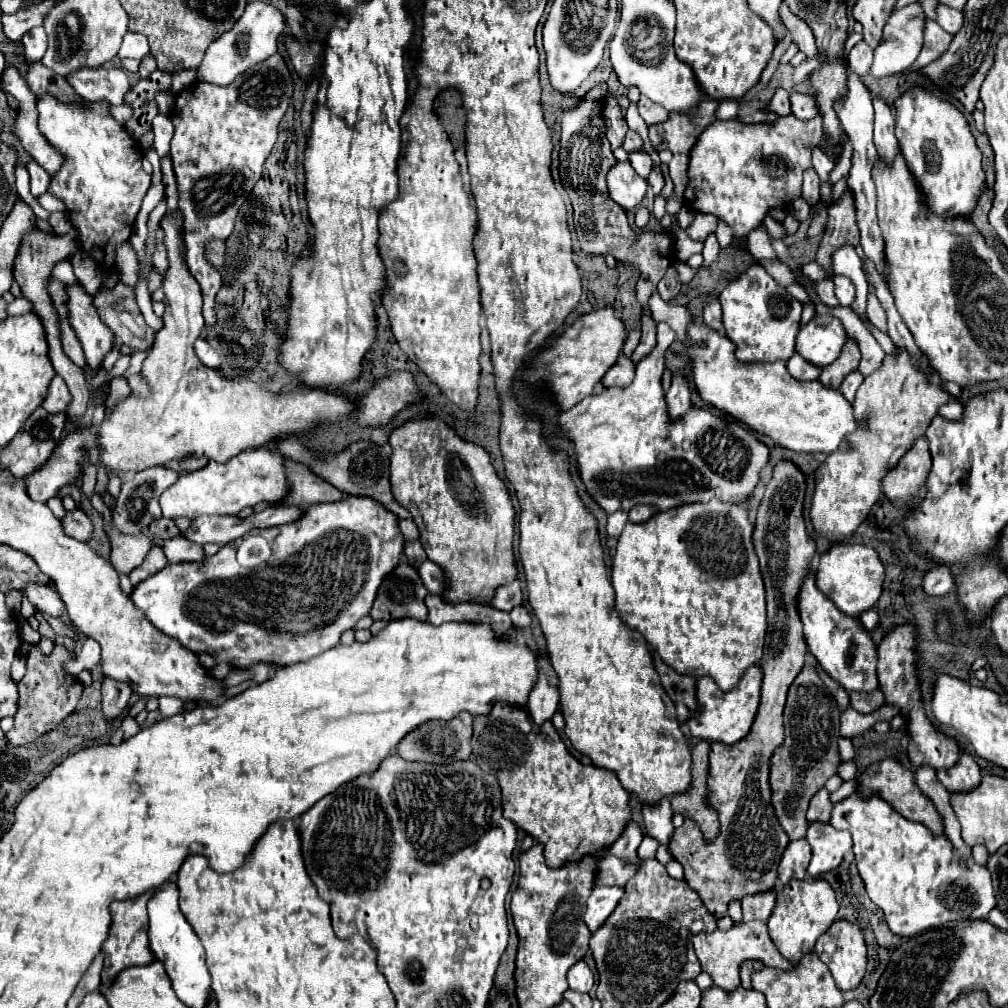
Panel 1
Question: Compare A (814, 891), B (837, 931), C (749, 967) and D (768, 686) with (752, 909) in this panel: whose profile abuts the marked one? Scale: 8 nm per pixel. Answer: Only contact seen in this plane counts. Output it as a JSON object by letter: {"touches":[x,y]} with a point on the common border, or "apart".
{"A":{"touches":[774,905]},"B":"apart","C":"apart","D":{"touches":[757,893]}}

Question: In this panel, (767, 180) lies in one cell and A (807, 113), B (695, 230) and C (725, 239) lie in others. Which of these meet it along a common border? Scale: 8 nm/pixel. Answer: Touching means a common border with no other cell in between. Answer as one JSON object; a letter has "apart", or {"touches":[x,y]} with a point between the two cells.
{"A":{"touches":[802,119]},"B":{"touches":[708,213]},"C":{"touches":[728,225]}}

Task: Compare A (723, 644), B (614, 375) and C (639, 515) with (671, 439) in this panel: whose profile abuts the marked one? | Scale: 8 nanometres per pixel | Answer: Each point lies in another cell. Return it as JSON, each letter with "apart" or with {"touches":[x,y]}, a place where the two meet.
{"A":{"touches":[701,502]},"B":{"touches":[627,383]},"C":{"touches":[642,503]}}

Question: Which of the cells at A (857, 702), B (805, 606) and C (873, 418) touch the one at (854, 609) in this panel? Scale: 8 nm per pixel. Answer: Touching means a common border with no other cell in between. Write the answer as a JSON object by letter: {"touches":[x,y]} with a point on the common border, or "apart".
{"A":"apart","B":{"touches":[831,600]},"C":{"touches":[837,543]}}

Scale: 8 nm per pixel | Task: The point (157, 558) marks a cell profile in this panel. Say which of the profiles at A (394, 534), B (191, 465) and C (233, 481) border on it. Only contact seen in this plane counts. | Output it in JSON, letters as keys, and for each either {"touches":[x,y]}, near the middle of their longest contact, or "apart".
{"A":{"touches":[153,575]},"B":"apart","C":"apart"}

